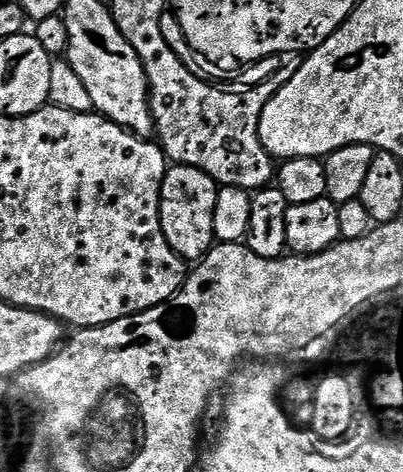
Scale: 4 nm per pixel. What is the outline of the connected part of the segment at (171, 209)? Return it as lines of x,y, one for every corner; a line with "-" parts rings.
173,164
166,169
161,185
161,227
163,236
167,236
167,244
171,244
171,248
179,257
200,260
208,250
213,249
218,189
219,183
199,168

